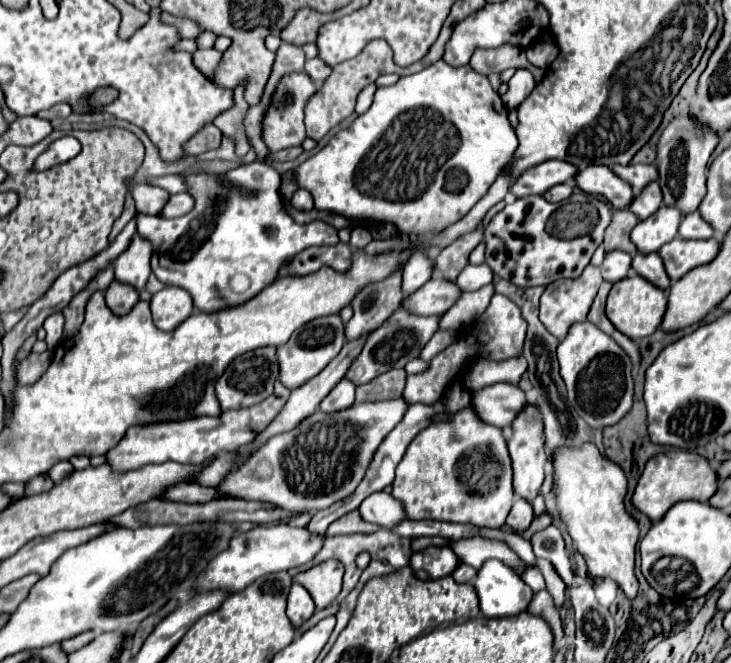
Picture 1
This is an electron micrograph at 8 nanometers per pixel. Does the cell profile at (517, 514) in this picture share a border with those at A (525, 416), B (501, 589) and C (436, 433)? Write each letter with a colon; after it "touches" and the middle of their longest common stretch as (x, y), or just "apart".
A: touches (523, 499)
B: apart
C: touches (509, 510)

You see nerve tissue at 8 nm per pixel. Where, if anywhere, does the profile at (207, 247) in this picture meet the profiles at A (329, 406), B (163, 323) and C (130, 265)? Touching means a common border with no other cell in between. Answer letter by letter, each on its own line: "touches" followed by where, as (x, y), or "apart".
A: apart
B: touches (187, 291)
C: touches (151, 249)

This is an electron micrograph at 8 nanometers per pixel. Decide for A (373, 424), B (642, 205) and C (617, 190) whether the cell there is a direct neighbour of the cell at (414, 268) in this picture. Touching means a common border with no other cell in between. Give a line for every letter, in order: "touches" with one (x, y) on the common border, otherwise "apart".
A: apart
B: apart
C: apart

